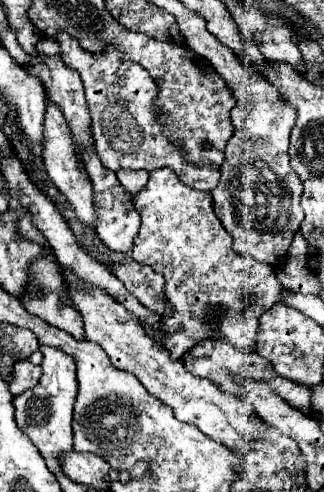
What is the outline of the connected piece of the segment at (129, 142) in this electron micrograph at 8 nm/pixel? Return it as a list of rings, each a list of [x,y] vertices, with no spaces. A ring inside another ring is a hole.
[[[60,34],[56,38],[62,50],[62,60],[68,64],[68,68],[76,70],[82,78],[86,102],[92,116],[92,134],[96,140],[96,154],[100,156],[104,168],[118,172],[118,170],[158,170],[158,168],[172,168],[178,178],[196,190],[212,190],[218,184],[220,172],[208,166],[194,168],[190,164],[184,164],[182,150],[174,144],[170,144],[164,134],[162,126],[156,120],[152,100],[156,98],[156,84],[148,76],[140,64],[122,62],[120,52],[114,48],[108,48],[104,54],[90,54],[84,52],[76,40],[72,40],[68,34]]]

